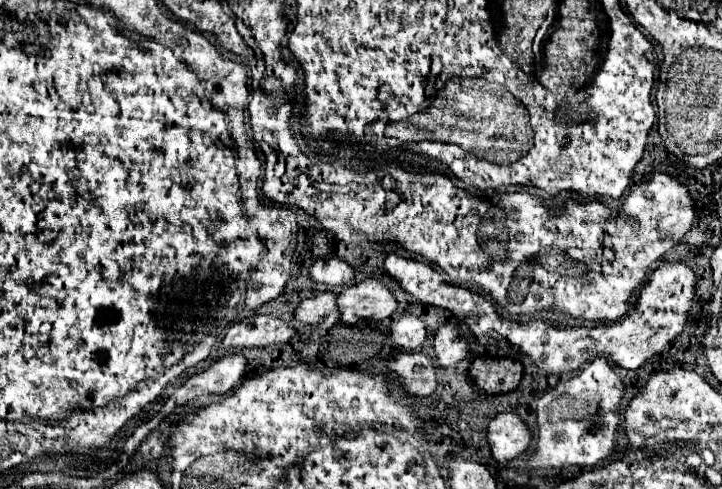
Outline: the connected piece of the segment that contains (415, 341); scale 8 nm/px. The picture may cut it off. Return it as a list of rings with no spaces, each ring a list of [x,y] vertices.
[[[401,316],[391,326],[391,338],[407,352],[415,352],[427,340],[427,326],[417,316]]]

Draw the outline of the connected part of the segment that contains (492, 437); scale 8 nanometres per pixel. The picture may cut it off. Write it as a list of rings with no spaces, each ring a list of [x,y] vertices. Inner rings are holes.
[[[513,412],[497,414],[489,422],[487,434],[489,434],[487,438],[489,438],[493,458],[501,464],[511,462],[513,458],[527,452],[533,440],[533,434],[527,422],[519,414],[513,414]]]

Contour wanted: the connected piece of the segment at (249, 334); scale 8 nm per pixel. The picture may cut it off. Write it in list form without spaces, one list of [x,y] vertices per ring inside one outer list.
[[[253,314],[245,316],[243,320],[235,322],[225,338],[223,346],[225,348],[237,348],[237,346],[269,346],[269,344],[279,344],[287,342],[295,336],[295,328],[291,328],[285,320],[279,316],[269,316],[269,314]]]

